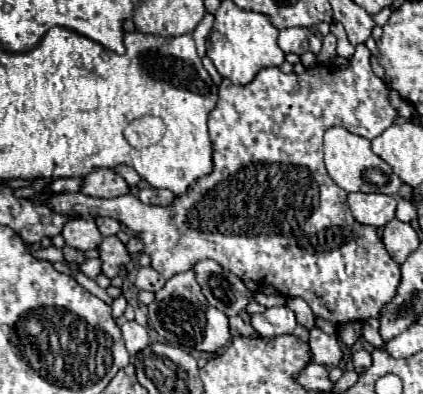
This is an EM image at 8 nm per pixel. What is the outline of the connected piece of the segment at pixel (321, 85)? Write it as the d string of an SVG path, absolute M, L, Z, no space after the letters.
M361 43L357 45L353 57L349 59L349 67L337 67L337 65L315 65L311 69L307 69L305 73L301 75L295 75L295 73L283 73L279 71L277 67L269 67L269 69L261 69L257 73L257 77L249 83L249 85L233 85L229 83L229 79L223 79L223 83L219 85L219 101L215 105L215 109L209 113L209 137L211 137L211 145L213 145L213 171L201 179L197 179L185 195L179 195L175 197L175 201L167 207L159 207L159 205L145 205L141 203L133 193L127 193L127 195L121 195L121 197L113 197L113 199L97 199L97 197L87 197L83 193L37 193L31 197L33 203L45 203L49 209L61 213L61 215L79 215L79 217L99 217L99 215L105 215L105 217L113 217L117 219L119 223L123 223L125 227L129 227L131 231L137 233L137 237L143 241L143 251L151 257L151 267L155 271L159 271L161 275L165 275L167 279L177 275L177 273L183 273L183 271L189 271L197 261L203 261L203 259L213 259L217 261L221 267L229 269L233 275L237 275L239 279L243 281L255 281L257 285L259 283L265 283L265 285L273 285L281 295L285 297L303 297L309 307L313 309L315 315L327 319L327 321L333 321L337 325L343 325L347 321L363 321L367 317L377 317L379 315L379 309L389 303L389 299L393 299L395 295L395 289L399 285L399 265L393 263L393 259L385 253L385 247L381 243L381 239L377 237L377 231L373 227L365 227L361 223L357 223L351 215L351 209L347 205L347 193L337 187L325 167L323 167L323 157L321 157L321 141L323 141L323 133L329 129L329 127L340 126L345 128L359 137L365 137L365 139L375 139L377 135L381 135L381 131L385 131L389 125L393 125L393 121L399 117L399 113L391 107L389 103L389 89L387 85L383 83L383 79L379 79L373 71L371 71L371 65L369 65L369 49Z

